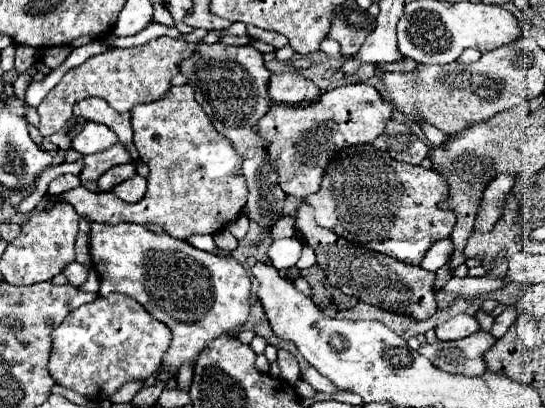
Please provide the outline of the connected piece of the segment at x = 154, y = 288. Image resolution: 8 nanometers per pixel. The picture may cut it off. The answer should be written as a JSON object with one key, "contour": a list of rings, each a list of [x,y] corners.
{"contour":[[[119,222],[115,226],[91,224],[91,256],[93,268],[101,278],[101,296],[109,296],[111,292],[125,294],[137,300],[153,318],[167,324],[173,340],[169,350],[163,354],[163,362],[169,366],[167,372],[177,374],[183,362],[195,362],[201,350],[217,338],[217,334],[233,334],[237,326],[241,326],[249,318],[249,290],[251,280],[245,268],[233,256],[215,256],[203,250],[193,248],[185,240],[173,238],[169,234],[155,234],[147,226]]]}

